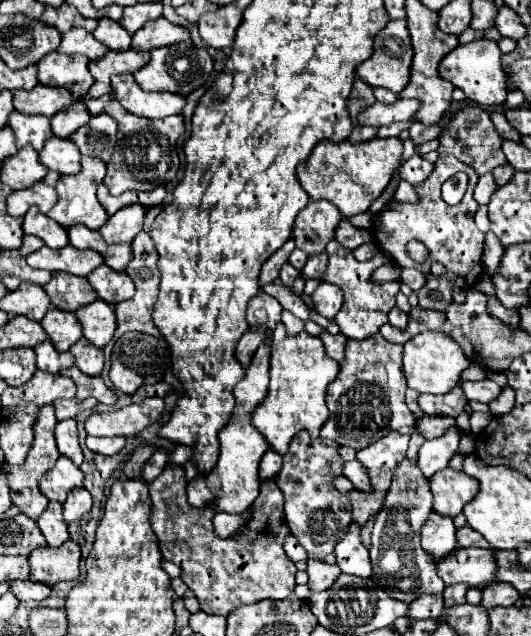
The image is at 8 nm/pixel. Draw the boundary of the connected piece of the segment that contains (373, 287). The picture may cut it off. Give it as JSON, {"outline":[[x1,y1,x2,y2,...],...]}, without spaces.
{"outline":[[339,251,335,255,329,255,329,265,323,275,323,281,335,283,345,293,345,301,341,311,335,315,335,323,341,327,341,333,349,339,367,339,369,335,375,335,381,325,387,323,387,313,395,307,395,295,399,293,399,283,373,283,371,273,379,265,387,263,389,257,385,253,377,253,373,259,361,263,357,261,349,251]]}

